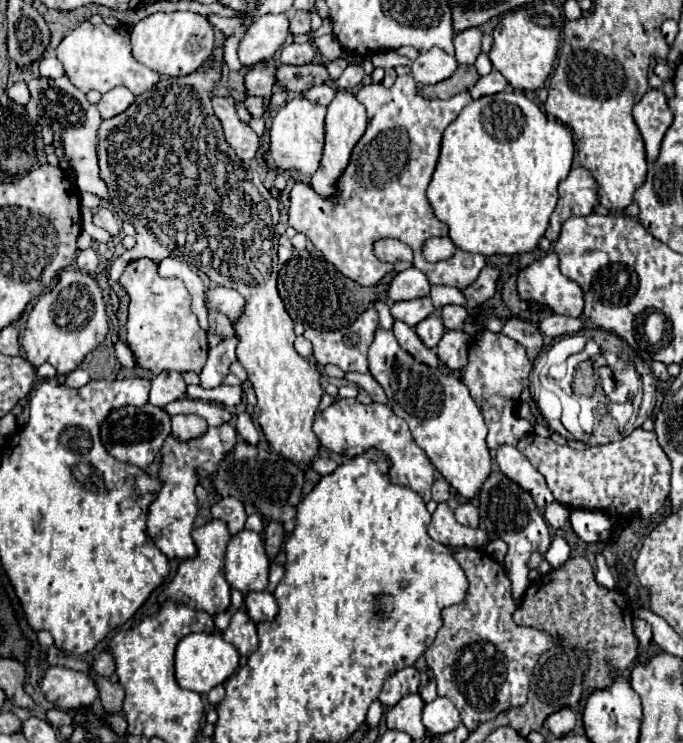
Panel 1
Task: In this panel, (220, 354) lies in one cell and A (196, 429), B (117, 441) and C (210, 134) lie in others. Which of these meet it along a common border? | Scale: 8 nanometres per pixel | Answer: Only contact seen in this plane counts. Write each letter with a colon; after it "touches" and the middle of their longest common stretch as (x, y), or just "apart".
A: apart
B: apart
C: touches (235, 347)

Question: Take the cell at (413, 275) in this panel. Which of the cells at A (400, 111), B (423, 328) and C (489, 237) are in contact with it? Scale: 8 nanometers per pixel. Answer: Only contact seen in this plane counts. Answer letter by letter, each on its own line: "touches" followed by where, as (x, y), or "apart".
A: touches (422, 272)
B: apart
C: apart

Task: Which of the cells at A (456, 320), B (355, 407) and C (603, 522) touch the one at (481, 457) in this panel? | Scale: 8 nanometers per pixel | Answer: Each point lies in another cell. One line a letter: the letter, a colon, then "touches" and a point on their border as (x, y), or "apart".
A: apart
B: touches (413, 436)
C: apart

